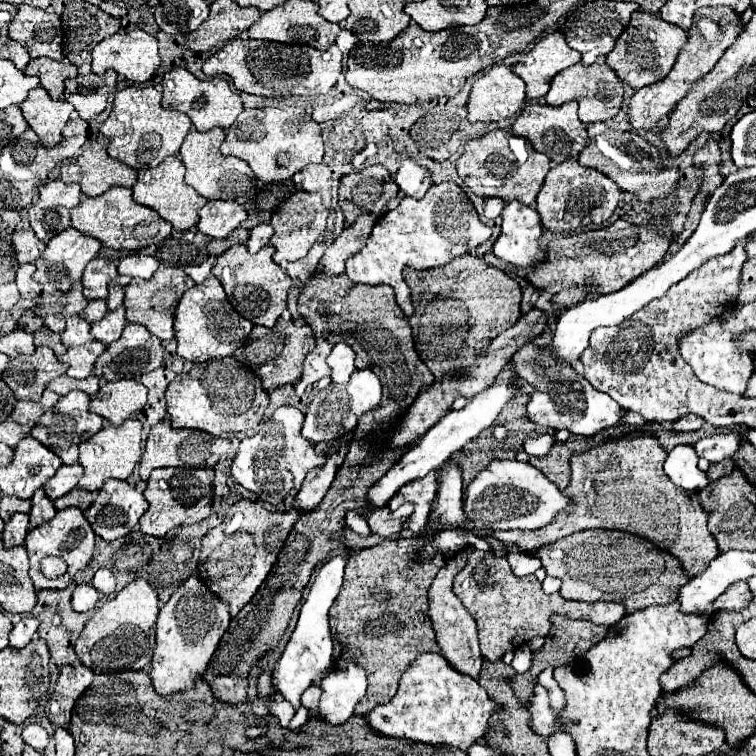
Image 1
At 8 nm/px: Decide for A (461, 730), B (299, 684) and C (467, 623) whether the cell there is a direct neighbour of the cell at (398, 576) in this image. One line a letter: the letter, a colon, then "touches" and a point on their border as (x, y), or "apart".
A: touches (400, 679)
B: touches (328, 612)
C: touches (428, 607)

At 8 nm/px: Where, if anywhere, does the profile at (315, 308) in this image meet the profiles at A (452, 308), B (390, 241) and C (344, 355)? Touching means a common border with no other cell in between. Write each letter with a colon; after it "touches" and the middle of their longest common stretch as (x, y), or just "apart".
A: touches (416, 351)
B: touches (380, 284)
C: touches (352, 349)

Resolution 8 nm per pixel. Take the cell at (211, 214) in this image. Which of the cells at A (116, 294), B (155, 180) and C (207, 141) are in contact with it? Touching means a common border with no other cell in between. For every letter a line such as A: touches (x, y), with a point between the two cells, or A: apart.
A: apart
B: touches (198, 213)
C: touches (227, 199)

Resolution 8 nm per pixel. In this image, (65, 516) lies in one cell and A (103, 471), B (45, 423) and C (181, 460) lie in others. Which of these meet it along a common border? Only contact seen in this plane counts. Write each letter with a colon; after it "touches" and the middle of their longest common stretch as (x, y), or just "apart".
A: apart
B: apart
C: apart

